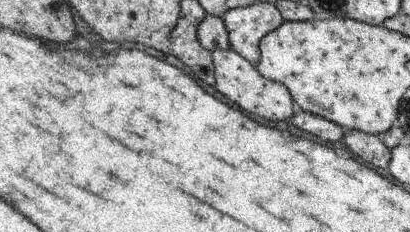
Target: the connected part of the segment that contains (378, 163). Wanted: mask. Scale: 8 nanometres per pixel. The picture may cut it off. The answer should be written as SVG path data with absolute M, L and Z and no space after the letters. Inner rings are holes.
M345 130L342 142L346 142L352 154L362 162L368 162L376 168L386 168L389 165L391 149L382 142L379 135Z

